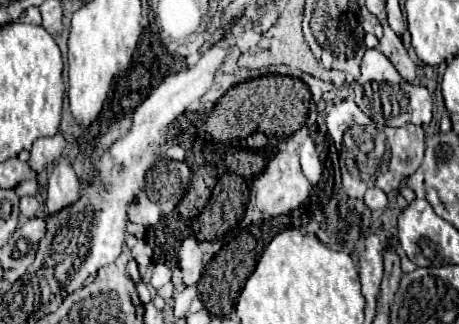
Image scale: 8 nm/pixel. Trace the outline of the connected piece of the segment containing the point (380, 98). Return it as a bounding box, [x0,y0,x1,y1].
[360,49,432,127]

